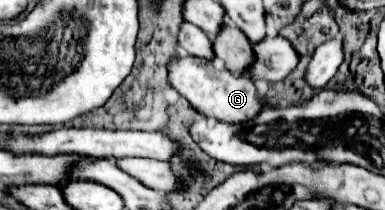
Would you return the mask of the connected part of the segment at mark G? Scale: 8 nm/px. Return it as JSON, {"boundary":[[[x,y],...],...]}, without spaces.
{"boundary":[[[192,56],[186,58],[174,58],[168,64],[168,80],[170,84],[182,94],[194,110],[198,110],[204,116],[216,118],[226,124],[244,124],[252,118],[256,118],[262,108],[266,108],[264,100],[258,94],[258,88],[254,86],[252,80],[246,76],[236,76],[224,68],[222,62],[218,60],[198,60]]]}

